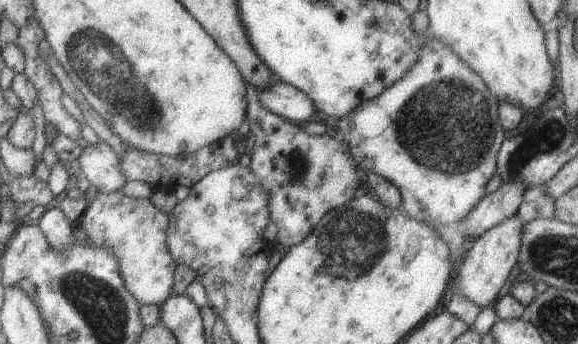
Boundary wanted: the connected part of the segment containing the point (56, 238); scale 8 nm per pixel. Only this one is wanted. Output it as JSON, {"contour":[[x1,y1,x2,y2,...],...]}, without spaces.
{"contour":[[60,207,45,212,40,218,39,227,48,244,57,252,63,253,71,247,75,223,71,222]]}

